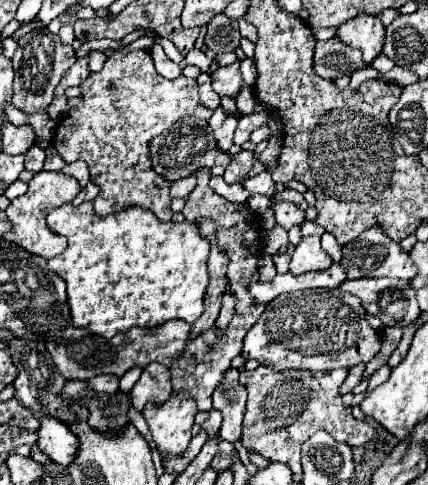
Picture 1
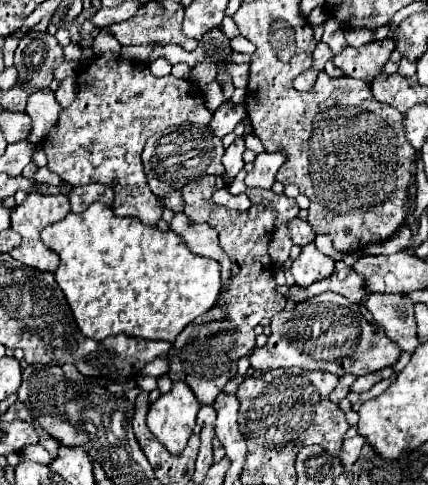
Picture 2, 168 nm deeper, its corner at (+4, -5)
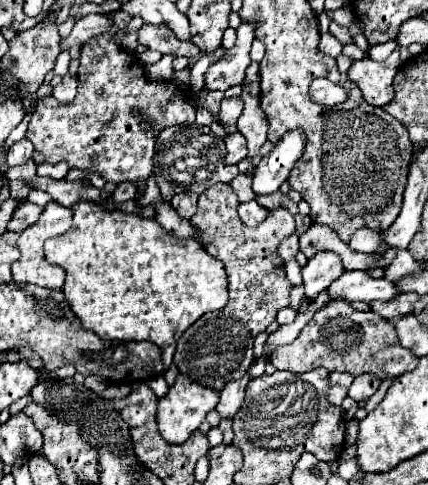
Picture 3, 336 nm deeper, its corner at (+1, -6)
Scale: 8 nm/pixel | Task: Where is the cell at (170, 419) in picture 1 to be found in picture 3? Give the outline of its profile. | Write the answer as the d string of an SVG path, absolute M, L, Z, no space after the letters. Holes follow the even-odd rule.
M179 375L177 381L169 387L169 393L159 399L157 405L157 429L161 437L169 445L183 445L193 431L199 429L199 425L205 421L205 415L215 409L219 399L217 391L209 391L209 387L201 387L199 383L193 383L185 375Z

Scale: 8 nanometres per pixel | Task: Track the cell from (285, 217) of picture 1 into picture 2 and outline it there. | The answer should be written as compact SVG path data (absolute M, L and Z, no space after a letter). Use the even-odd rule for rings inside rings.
M294 218L294 220L290 222L290 236L292 236L294 244L298 244L298 246L306 246L306 244L314 242L316 232L314 232L314 228L312 228L306 220Z

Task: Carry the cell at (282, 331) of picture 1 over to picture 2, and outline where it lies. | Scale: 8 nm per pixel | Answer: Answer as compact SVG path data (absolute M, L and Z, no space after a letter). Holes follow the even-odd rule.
M324 292L316 298L310 298L306 302L296 304L292 310L282 310L280 314L276 314L272 318L272 336L268 338L264 348L254 348L252 356L250 356L250 366L254 370L274 370L274 368L290 368L290 366L298 366L304 370L324 370L324 372L332 372L336 376L344 376L344 374L354 374L354 376L364 376L376 370L382 370L386 366L394 366L400 360L400 346L396 342L392 342L390 338L386 338L386 334L382 334L382 328L376 322L368 322L358 304L348 304L342 306L336 300L336 294L332 292Z

